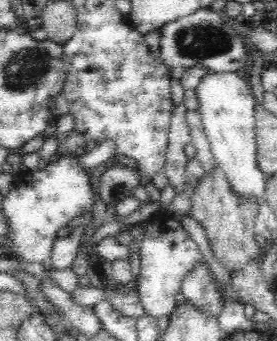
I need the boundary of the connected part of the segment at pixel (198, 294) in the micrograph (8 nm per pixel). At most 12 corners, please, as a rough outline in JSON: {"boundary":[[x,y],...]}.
{"boundary":[[202,256],[183,275],[180,299],[218,317],[225,309]]}

